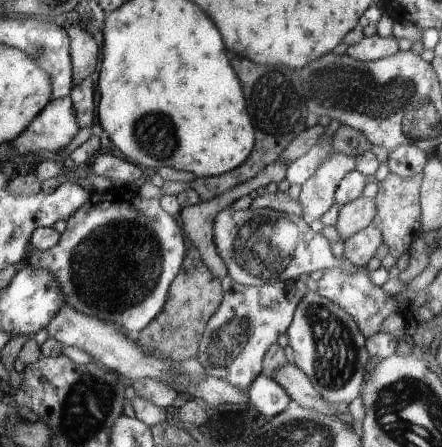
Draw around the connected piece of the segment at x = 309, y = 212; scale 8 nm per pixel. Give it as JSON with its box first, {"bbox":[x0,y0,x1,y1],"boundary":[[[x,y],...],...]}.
{"bbox":[298,152,356,221],"boundary":[[[334,152],[318,170],[308,178],[299,194],[298,202],[302,204],[302,217],[310,221],[321,216],[335,203],[335,190],[338,183],[356,168],[356,157]]]}

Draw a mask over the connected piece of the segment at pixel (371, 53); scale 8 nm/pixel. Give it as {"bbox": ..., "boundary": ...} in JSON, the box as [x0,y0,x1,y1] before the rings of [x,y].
{"bbox":[346,34,399,62],"boundary":[[[375,34],[371,37],[364,36],[357,44],[349,46],[346,54],[359,59],[360,62],[368,62],[394,56],[399,51],[398,38],[394,36],[385,38]]]}

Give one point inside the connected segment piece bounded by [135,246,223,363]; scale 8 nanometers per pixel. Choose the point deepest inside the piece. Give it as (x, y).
(176, 333)

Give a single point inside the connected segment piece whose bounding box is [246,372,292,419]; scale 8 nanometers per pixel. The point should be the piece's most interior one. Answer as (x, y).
(266, 395)

